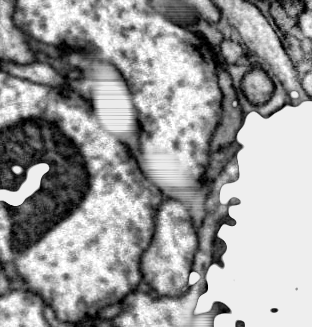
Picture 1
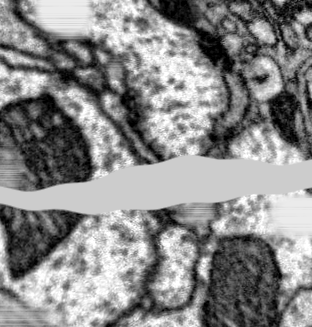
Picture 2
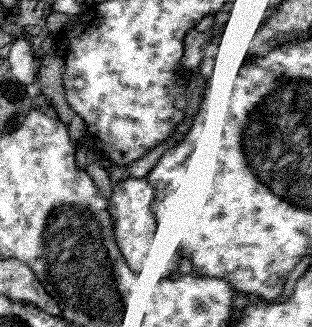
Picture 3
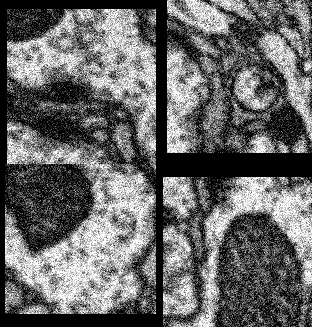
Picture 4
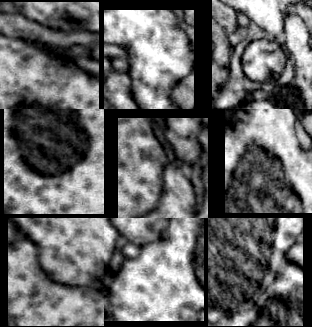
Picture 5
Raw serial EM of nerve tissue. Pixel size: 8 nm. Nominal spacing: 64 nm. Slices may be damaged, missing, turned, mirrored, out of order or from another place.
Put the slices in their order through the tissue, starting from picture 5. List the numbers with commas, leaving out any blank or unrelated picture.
5, 4, 1, 2, 3

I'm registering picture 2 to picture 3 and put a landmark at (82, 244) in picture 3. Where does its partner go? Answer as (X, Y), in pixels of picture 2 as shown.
(234, 282)

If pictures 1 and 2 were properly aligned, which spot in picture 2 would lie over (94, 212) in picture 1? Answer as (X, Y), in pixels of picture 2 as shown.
(94, 230)

